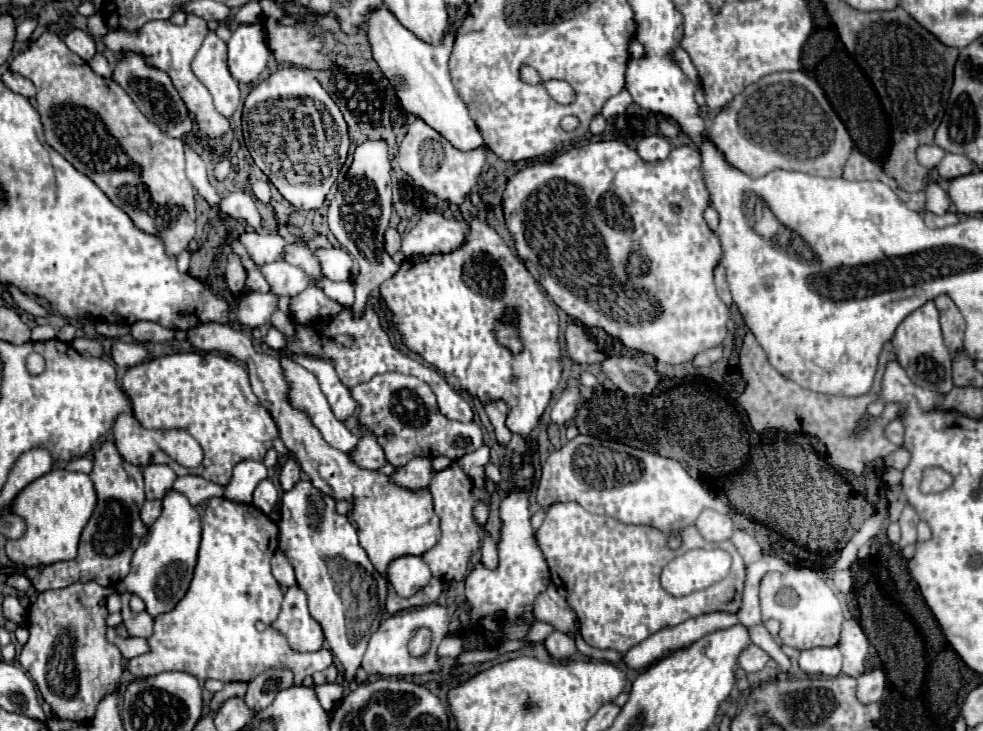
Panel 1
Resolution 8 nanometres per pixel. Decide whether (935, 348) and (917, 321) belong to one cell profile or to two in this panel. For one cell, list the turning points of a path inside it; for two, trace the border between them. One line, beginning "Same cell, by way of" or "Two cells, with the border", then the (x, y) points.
Same cell, by way of (925, 334)

